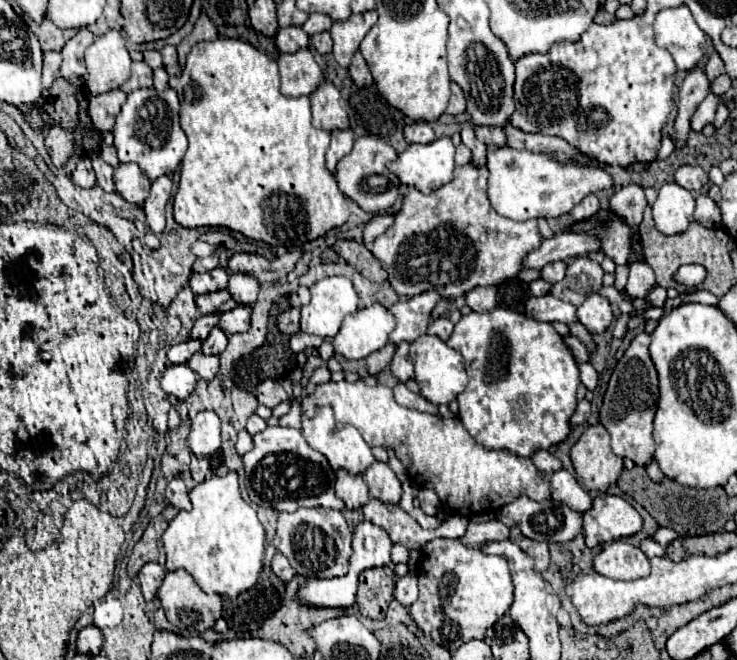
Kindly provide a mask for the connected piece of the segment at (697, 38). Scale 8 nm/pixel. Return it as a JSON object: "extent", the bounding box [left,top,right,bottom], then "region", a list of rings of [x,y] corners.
{"extent":[654,6,706,72],"region":[[[686,6],[660,10],[654,32],[656,44],[672,54],[678,70],[686,72],[702,60],[706,38]]]}

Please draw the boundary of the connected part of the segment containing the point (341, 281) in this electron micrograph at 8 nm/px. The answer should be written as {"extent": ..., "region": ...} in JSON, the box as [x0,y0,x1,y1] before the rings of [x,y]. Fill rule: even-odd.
{"extent":[300,276,358,338],"region":[[[328,276],[310,288],[310,302],[302,306],[300,328],[308,334],[334,338],[342,320],[358,308],[358,296],[352,282],[344,276]]]}

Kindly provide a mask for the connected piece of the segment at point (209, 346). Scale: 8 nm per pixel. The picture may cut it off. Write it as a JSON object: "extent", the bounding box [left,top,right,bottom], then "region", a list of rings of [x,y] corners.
{"extent":[202,326,228,356],"region":[[[214,326],[212,332],[210,332],[210,336],[202,342],[202,352],[204,354],[216,354],[216,356],[220,356],[226,350],[226,342],[228,342],[228,338],[226,338],[224,330],[220,326]]]}

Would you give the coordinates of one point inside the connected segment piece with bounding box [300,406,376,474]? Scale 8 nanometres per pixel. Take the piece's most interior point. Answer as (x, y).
(343, 447)

